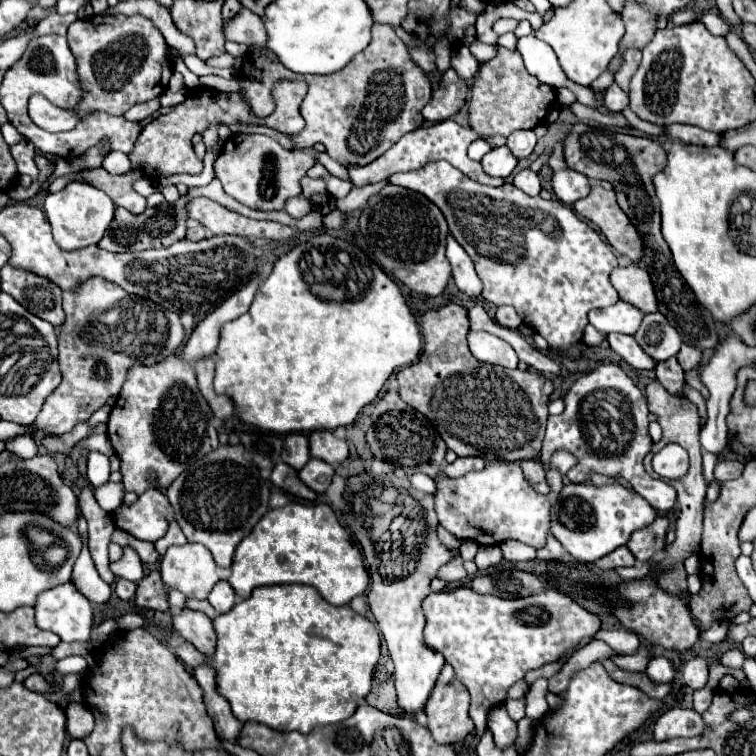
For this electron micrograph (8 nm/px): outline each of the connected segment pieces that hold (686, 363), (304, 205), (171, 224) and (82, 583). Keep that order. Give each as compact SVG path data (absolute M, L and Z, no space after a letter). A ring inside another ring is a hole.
M682 345L680 353L676 355L678 357L678 363L682 365L684 371L690 371L690 369L696 369L700 365L700 359L702 359L702 351L690 347L690 345Z
M296 195L296 197L292 197L292 199L286 201L286 207L284 207L284 209L286 209L288 215L292 215L294 219L302 219L306 213L312 211L312 205L310 205L310 201L308 201L304 195Z
M190 187L186 195L180 195L176 205L170 205L168 201L164 201L160 205L160 209L146 209L140 215L132 215L126 209L118 207L116 215L114 215L110 227L106 229L102 241L98 243L98 247L106 249L106 251L146 251L146 249L170 247L172 243L186 239L186 229L188 229L188 209L186 209L186 205L194 197L196 197L196 193Z
M80 514L77 520L78 533L81 536L83 542L83 548L74 565L74 575L72 575L72 583L78 587L78 591L90 599L92 603L96 605L106 605L110 595L112 595L112 589L108 583L104 583L94 567L94 561L90 557L90 551L88 551L88 525L86 519Z

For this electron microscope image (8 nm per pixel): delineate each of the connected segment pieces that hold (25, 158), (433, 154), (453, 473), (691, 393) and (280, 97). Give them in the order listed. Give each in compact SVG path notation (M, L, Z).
M22 139L20 143L16 143L10 147L10 153L16 161L16 167L18 167L18 173L28 173L32 179L38 177L38 167L36 167L36 161L34 161L34 155L36 155L36 147Z
M452 119L436 123L432 127L420 127L412 133L406 133L392 149L388 149L384 155L380 155L376 161L368 163L366 167L346 167L348 169L348 177L352 181L354 187L364 187L368 183L378 183L382 179L388 179L394 173L402 173L402 171L412 171L412 169L420 169L422 165L426 165L428 161L438 161L444 159L448 163L452 163L456 169L460 169L462 173L466 173L470 179L484 183L484 185L492 185L492 187L500 187L506 183L506 179L500 177L488 177L488 173L484 173L482 165L476 165L476 161L472 161L466 155L466 149L470 145L470 141L476 141L480 135L476 131L472 131L470 127L460 127L458 123L454 123Z
M458 457L454 463L444 463L442 473L448 477L462 477L468 471L482 469L486 463L482 457Z
M687 383L684 385L683 391L684 395L697 406L701 420L701 427L703 427L707 421L707 409L705 399L699 391L691 388Z
M281 80L272 89L272 99L276 103L270 117L266 117L264 125L286 135L300 133L304 129L304 119L300 115L300 103L307 93L307 84L303 81Z

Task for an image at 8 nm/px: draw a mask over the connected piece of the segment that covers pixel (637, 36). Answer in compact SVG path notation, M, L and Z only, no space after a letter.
M628 1L628 5L624 7L624 11L620 13L626 25L626 35L620 43L620 53L618 57L614 57L614 61L610 63L610 71L618 71L620 63L622 63L622 51L628 47L636 47L636 49L644 49L650 39L654 37L654 29L656 29L656 19L640 5Z

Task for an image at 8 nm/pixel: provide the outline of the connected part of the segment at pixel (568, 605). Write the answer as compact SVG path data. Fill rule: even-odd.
M458 587L454 591L430 593L422 607L426 615L426 643L446 657L454 667L456 677L470 691L470 715L476 723L472 747L476 747L480 735L486 731L488 711L506 701L508 689L516 681L524 679L526 671L558 661L558 657L574 647L582 637L600 631L598 615L586 611L574 599L556 589L524 599L500 599Z

